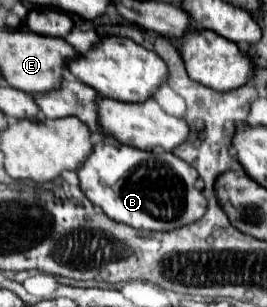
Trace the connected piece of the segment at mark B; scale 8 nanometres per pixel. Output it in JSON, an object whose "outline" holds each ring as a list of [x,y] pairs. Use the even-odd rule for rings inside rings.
{"outline":[[[98,141],[90,153],[90,157],[84,161],[82,169],[78,171],[80,177],[80,187],[84,195],[98,205],[110,219],[130,225],[134,229],[144,229],[144,231],[172,231],[184,225],[192,225],[200,221],[208,209],[206,197],[202,189],[198,187],[198,171],[176,157],[174,153],[166,151],[140,151],[128,145],[122,145],[120,141]]]}

